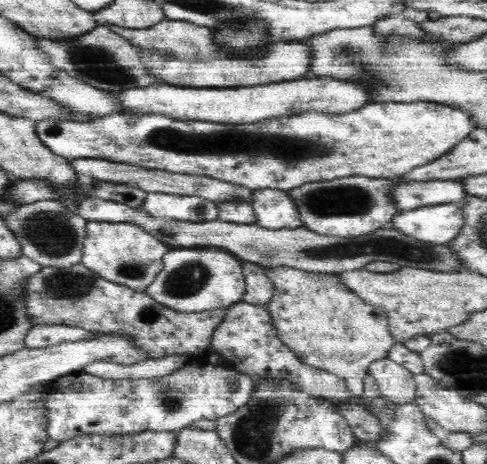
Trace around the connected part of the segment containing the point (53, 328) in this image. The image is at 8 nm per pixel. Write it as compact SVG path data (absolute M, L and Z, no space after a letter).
M64 324L34 326L24 343L28 349L42 349L57 346L64 342L84 341L92 334L93 332Z

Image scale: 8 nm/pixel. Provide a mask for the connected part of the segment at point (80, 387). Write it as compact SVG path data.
M205 360L197 364L185 364L164 378L139 377L134 379L105 379L84 372L70 373L47 382L50 393L47 394L47 435L56 444L68 442L82 434L136 434L136 432L155 430L156 432L178 432L190 427L192 422L206 418L217 420L236 412L238 408L249 404L252 399L254 378L237 370L212 365Z

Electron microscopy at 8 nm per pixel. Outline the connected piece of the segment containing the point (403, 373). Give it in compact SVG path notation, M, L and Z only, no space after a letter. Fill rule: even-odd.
M388 358L372 362L368 372L376 379L382 397L402 405L416 400L415 375Z

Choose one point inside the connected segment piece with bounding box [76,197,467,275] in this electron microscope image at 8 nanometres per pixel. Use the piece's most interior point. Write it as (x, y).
(302, 248)

